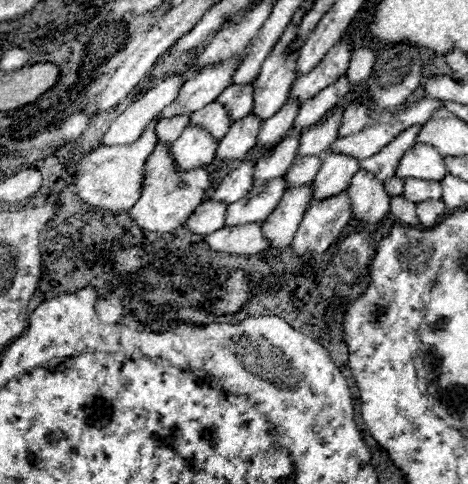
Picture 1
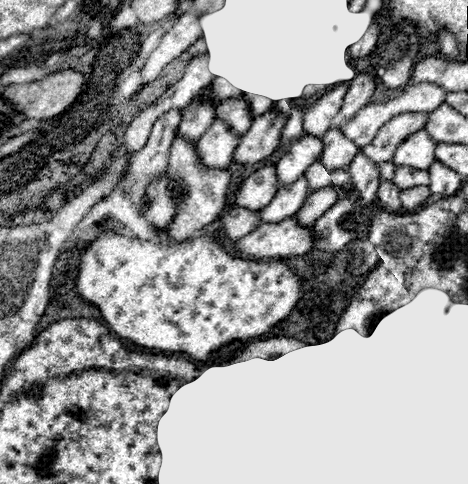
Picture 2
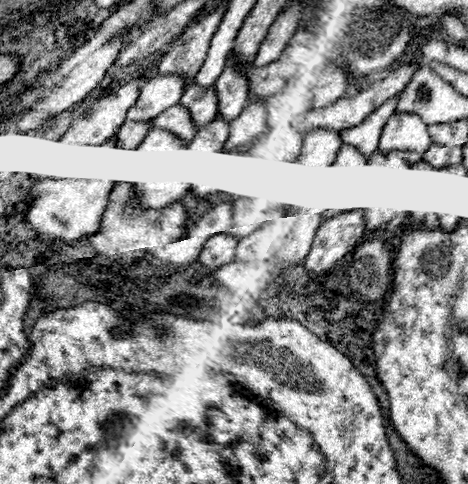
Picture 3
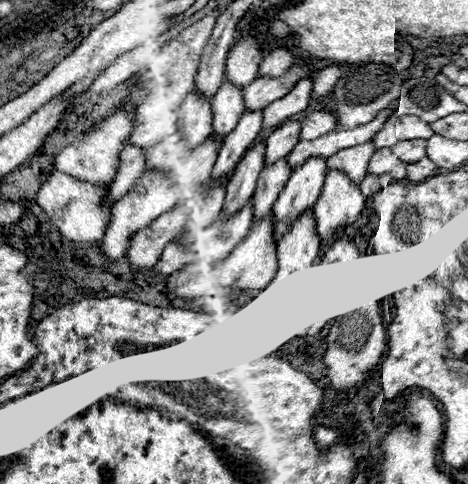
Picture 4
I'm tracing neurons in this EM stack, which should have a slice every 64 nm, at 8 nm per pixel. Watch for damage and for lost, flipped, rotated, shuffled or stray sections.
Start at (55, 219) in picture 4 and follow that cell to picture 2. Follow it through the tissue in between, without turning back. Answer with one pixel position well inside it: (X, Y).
(144, 168)

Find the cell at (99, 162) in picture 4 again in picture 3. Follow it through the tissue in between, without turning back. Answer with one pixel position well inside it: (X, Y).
(108, 116)

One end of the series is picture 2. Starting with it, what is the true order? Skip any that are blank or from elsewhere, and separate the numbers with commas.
2, 1, 3, 4

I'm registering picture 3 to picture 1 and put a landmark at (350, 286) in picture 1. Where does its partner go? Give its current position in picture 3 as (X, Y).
(366, 290)

